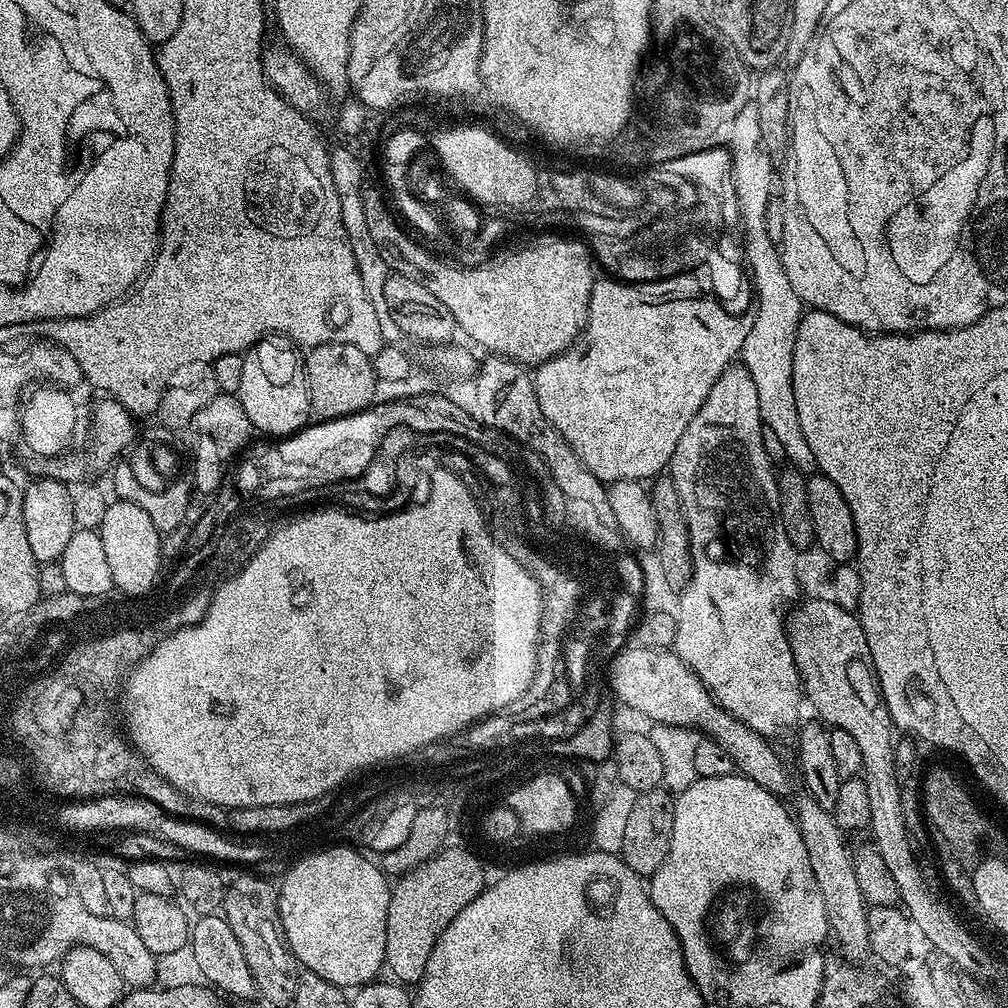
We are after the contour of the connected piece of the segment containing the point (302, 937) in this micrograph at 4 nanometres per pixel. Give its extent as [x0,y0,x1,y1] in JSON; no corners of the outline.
[276,847,392,990]

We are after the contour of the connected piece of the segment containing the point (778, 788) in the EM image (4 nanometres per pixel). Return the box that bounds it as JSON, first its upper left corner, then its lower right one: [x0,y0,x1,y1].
[608,647,788,798]

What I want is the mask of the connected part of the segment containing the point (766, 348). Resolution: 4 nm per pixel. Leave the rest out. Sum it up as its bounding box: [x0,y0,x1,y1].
[742,257,816,474]

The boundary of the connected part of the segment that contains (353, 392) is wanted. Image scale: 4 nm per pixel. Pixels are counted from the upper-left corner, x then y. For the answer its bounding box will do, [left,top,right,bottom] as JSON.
[302,342,378,420]

